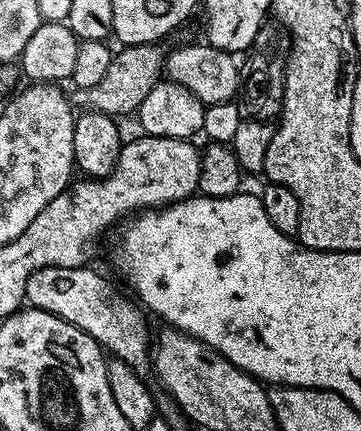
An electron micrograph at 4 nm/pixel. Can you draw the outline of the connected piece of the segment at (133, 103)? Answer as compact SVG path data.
M142 43L141 45L120 46L112 54L109 61L109 70L105 73L105 78L97 85L76 90L73 95L73 103L76 108L89 111L100 111L112 117L119 115L134 116L139 110L141 101L149 97L149 89L153 89L155 84L160 82L161 72L165 67L165 51L162 46L153 43Z

